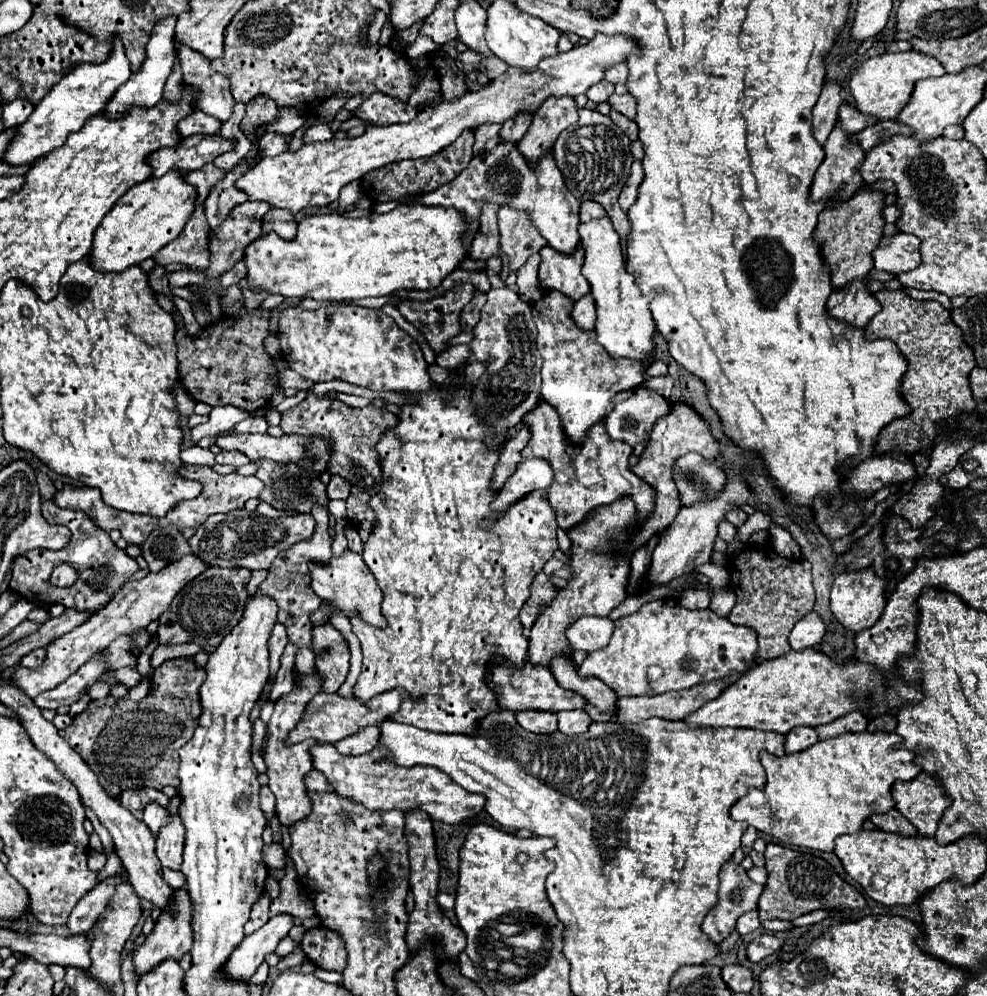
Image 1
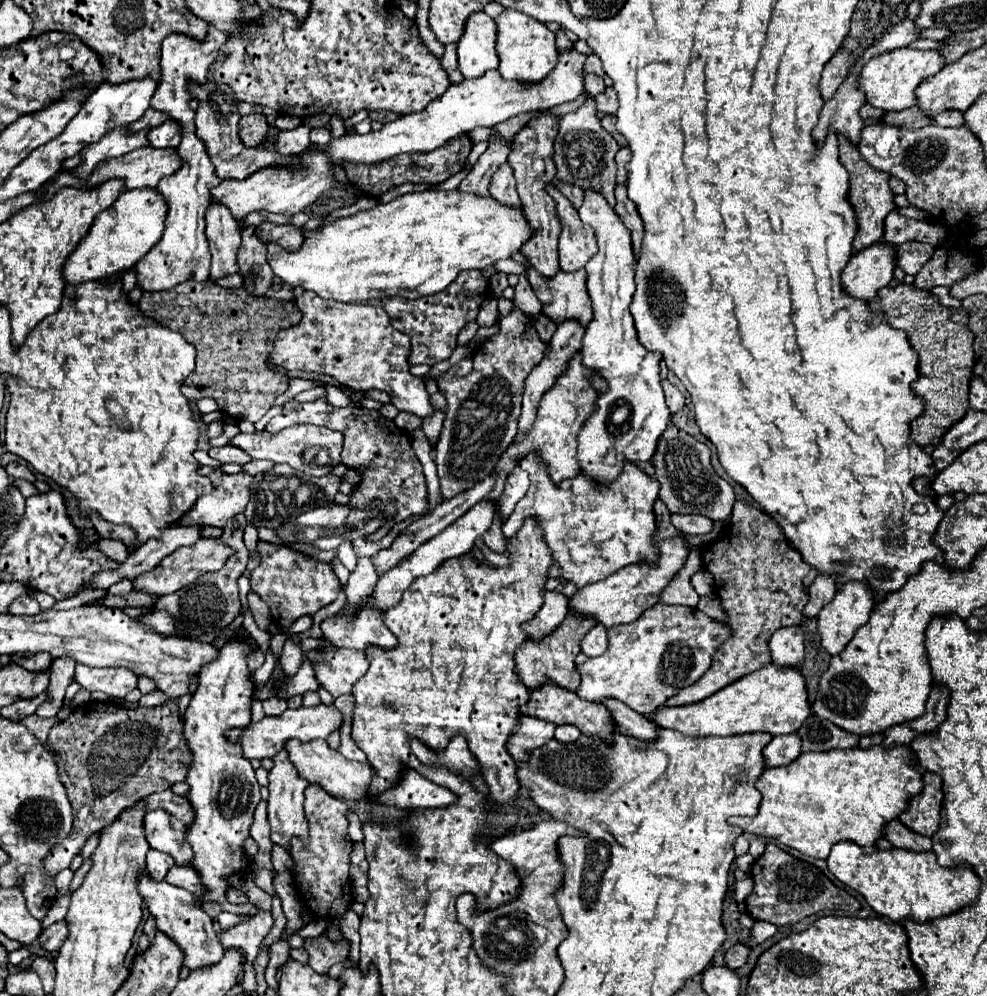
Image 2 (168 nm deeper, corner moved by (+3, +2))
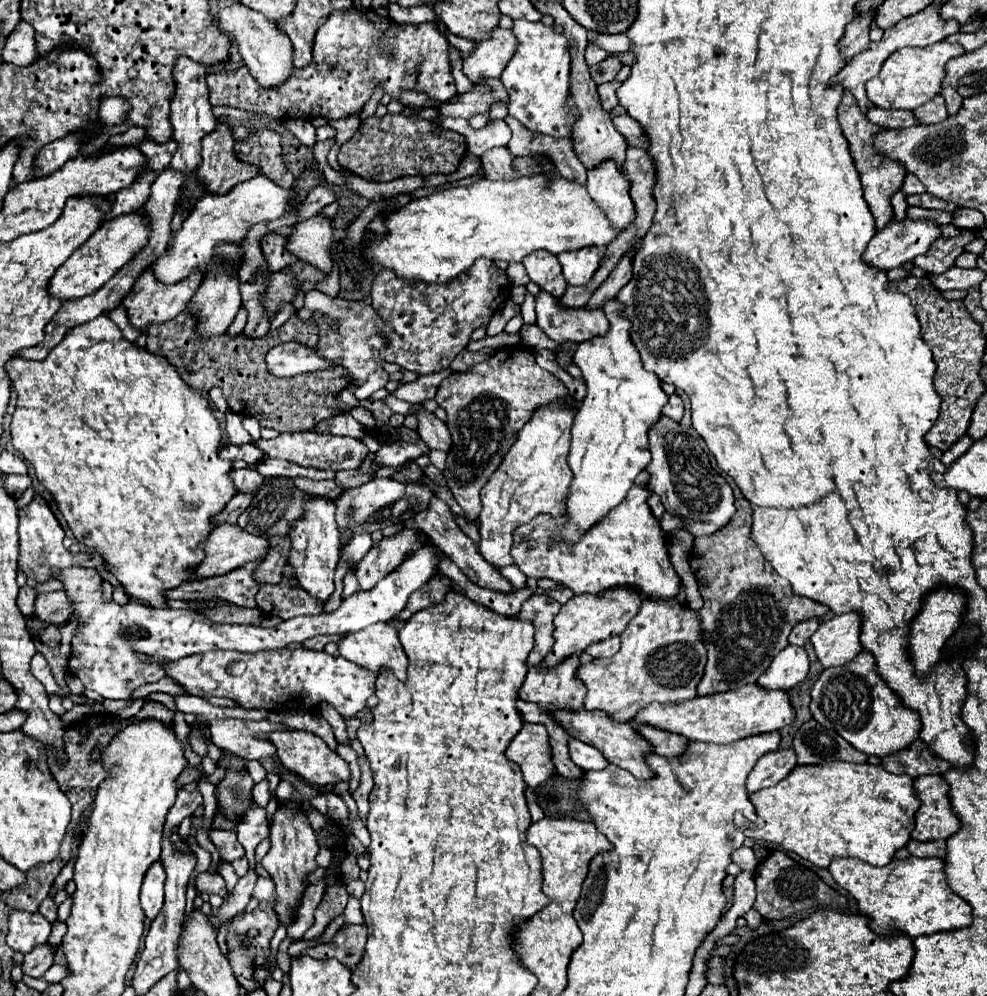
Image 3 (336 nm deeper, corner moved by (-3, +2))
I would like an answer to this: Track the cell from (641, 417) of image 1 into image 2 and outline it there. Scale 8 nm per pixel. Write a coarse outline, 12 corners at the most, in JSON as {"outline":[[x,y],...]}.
{"outline":[[584,190],[598,238],[582,364],[608,382],[578,432],[588,480],[650,460],[670,422],[636,338],[630,232]]}

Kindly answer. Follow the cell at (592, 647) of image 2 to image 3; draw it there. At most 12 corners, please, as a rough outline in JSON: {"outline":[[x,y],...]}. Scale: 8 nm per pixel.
{"outline":[[612,636],[590,644],[586,654],[608,658],[620,650],[620,638]]}

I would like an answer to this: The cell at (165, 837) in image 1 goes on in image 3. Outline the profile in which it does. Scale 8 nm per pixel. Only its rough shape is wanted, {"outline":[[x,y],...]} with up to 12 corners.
{"outline":[[162,860],[148,868],[140,904],[154,920],[164,904]]}

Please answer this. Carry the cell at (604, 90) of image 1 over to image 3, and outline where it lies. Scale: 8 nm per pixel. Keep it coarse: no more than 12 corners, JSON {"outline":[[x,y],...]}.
{"outline":[[606,58],[592,66],[596,84],[606,84],[616,78],[620,70],[618,58]]}

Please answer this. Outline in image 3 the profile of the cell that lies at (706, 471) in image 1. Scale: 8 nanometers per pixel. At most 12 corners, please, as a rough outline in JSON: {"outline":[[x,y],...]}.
{"outline":[[666,416],[650,428],[648,486],[694,536],[734,516],[700,440]]}

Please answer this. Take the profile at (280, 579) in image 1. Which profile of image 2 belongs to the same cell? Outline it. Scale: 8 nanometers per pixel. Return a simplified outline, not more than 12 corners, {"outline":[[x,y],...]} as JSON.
{"outline":[[258,542],[252,590],[288,628],[332,604],[330,564]]}

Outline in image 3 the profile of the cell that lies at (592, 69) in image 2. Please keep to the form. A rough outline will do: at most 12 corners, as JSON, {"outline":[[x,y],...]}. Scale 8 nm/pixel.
{"outline":[[588,44],[586,62],[600,64],[606,56],[606,50]]}

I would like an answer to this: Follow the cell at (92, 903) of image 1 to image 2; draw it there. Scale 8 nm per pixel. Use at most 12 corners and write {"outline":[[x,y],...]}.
{"outline":[[56,922],[42,930],[38,944],[56,952],[66,936],[66,924]]}

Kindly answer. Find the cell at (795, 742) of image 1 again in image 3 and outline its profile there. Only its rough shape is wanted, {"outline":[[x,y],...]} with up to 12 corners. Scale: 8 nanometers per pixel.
{"outline":[[792,748],[758,760],[746,780],[748,792],[778,784],[796,766]]}

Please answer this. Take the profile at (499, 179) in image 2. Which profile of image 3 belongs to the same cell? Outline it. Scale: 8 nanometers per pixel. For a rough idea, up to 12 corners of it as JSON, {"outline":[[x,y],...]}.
{"outline":[[508,148],[482,154],[488,180],[516,180]]}

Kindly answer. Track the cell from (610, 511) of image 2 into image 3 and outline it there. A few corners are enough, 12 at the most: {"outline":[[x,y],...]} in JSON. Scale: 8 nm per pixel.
{"outline":[[648,486],[578,542],[556,542],[568,516],[514,530],[512,558],[528,578],[574,594],[630,584],[678,594]]}

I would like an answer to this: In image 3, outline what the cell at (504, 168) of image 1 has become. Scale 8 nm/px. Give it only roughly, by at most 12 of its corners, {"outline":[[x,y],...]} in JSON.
{"outline":[[606,248],[558,254],[566,282],[588,284]]}

